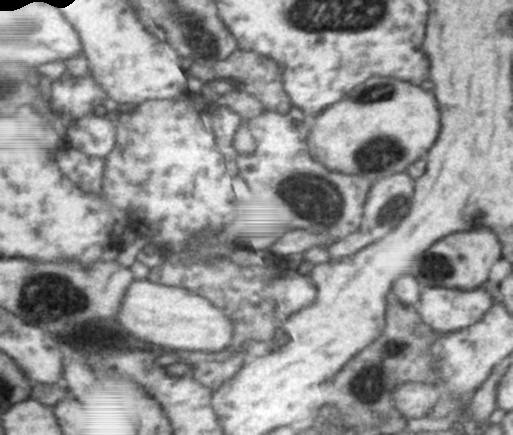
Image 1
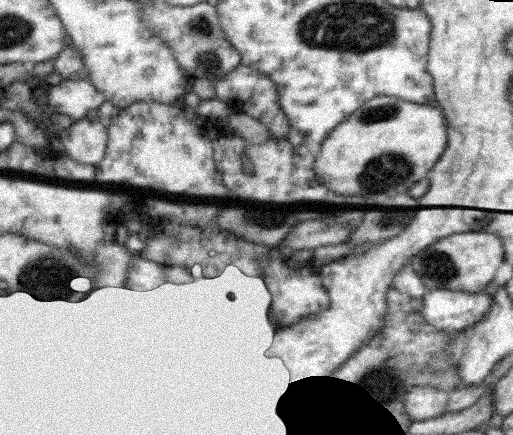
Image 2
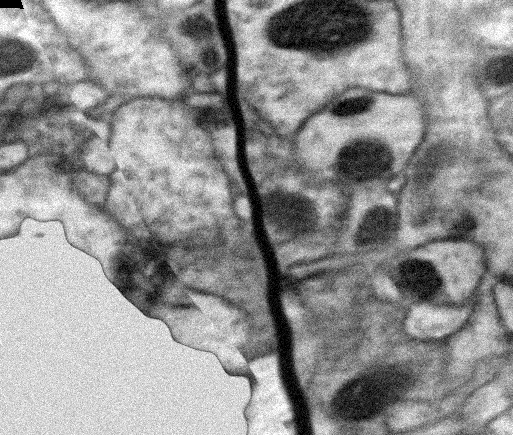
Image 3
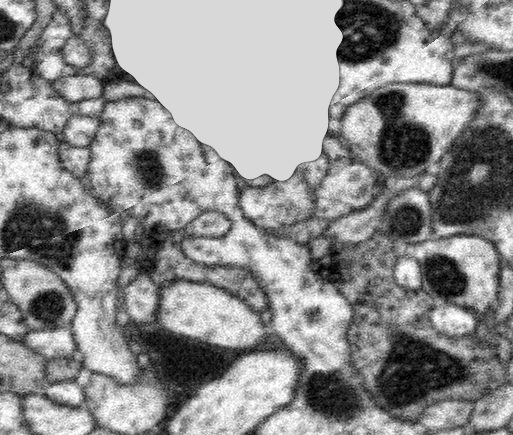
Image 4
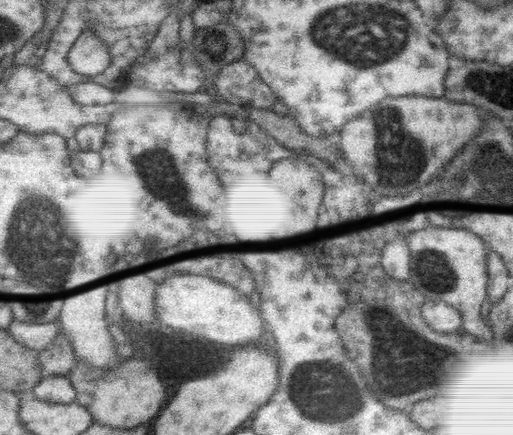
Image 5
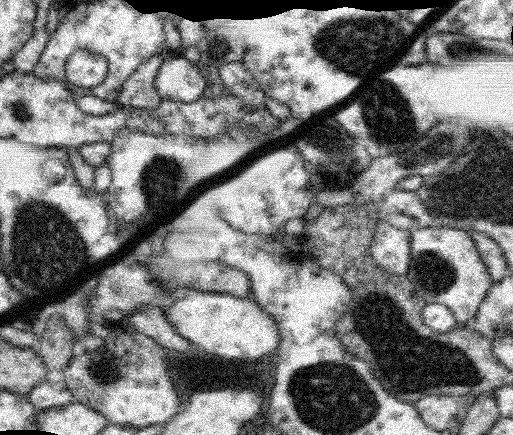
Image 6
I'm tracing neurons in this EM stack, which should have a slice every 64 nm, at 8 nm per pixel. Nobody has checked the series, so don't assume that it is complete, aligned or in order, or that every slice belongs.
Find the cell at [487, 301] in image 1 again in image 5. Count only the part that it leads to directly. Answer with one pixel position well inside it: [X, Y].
[439, 317]

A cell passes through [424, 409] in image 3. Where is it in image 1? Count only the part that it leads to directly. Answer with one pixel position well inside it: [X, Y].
[412, 400]

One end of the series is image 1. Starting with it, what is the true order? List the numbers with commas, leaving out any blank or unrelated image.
1, 2, 3, 4, 5, 6

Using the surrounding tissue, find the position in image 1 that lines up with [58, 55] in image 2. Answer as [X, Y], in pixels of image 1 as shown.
[64, 53]

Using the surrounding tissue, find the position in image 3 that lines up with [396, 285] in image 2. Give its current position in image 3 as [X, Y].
[376, 296]

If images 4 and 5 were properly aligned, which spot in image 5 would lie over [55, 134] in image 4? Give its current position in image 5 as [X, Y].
[64, 140]

